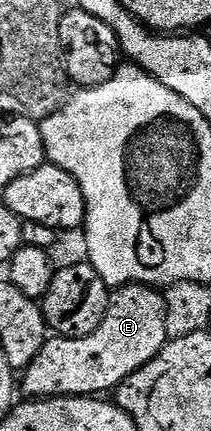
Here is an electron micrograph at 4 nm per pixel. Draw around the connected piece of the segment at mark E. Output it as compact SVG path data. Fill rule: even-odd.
M133 284L131 286L121 286L111 295L108 303L108 311L102 320L102 324L90 336L85 338L61 338L59 336L49 337L48 342L42 348L42 352L38 352L38 356L34 356L34 360L30 363L25 370L22 371L22 378L24 378L24 386L22 382L22 390L24 390L29 399L35 400L38 398L87 398L89 396L104 396L108 393L115 391L116 387L120 386L126 381L131 374L138 372L138 368L142 368L146 364L150 364L150 360L154 360L162 352L164 345L170 340L166 330L167 318L167 304L164 303L164 294L159 289L151 286L141 286Z

